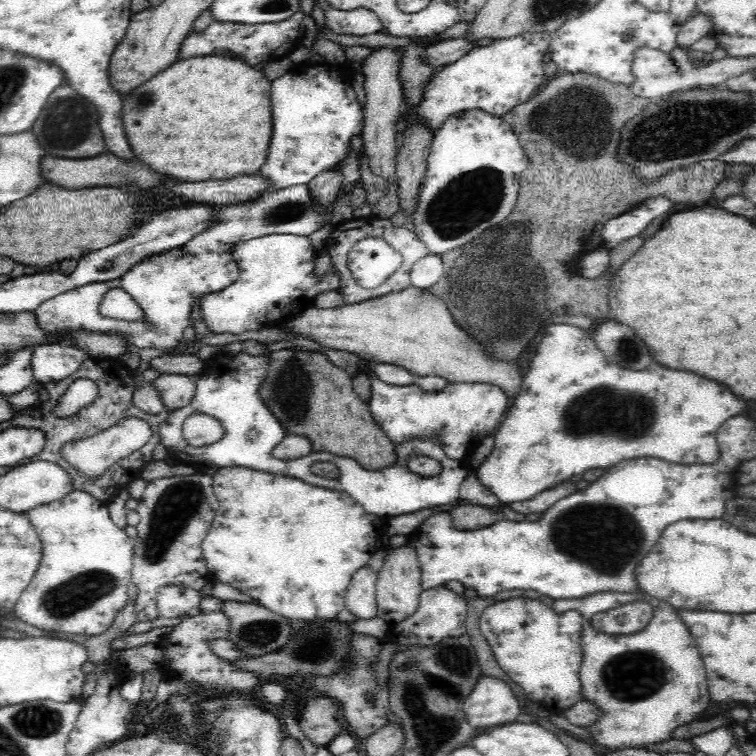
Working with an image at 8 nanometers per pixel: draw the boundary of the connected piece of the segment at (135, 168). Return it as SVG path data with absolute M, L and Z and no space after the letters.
M104 152L102 156L88 158L88 160L64 160L64 158L44 156L40 170L42 170L42 176L48 182L54 182L60 188L72 188L72 190L94 188L94 186L122 186L122 184L128 184L128 182L134 182L134 184L138 184L140 188L146 190L146 188L154 188L154 186L162 184L160 176L150 172L148 168L144 168L140 162L124 162L122 158L118 158L112 152Z

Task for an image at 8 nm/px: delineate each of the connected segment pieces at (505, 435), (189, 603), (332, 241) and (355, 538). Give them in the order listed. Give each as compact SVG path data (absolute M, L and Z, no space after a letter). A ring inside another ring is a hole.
M550 324L546 328L546 336L542 338L542 344L530 364L530 370L528 374L522 378L522 386L520 386L520 392L514 400L514 406L508 408L506 412L506 418L502 420L498 432L494 434L494 448L492 448L492 454L480 464L478 468L478 482L488 488L492 494L496 494L496 498L500 500L500 504L504 506L510 506L512 502L524 502L524 500L532 500L534 496L540 496L540 492L544 492L546 488L554 488L552 484L560 484L562 480L570 480L572 476L576 474L584 474L586 470L592 470L592 468L610 468L622 460L628 460L628 458L642 458L642 456L650 456L650 458L660 458L660 460L668 460L668 462L674 462L674 464L682 464L682 466L690 466L690 464L712 464L718 460L718 442L716 442L716 430L734 414L740 414L742 410L746 408L746 402L736 398L726 386L714 382L714 380L708 380L708 378L702 378L702 376L696 376L692 372L680 372L680 370L670 370L670 368L662 368L660 364L652 364L650 368L646 370L628 370L628 368L622 368L614 362L608 362L606 356L602 354L602 350L598 350L596 342L594 342L594 336L592 336L592 330L582 330L578 326L572 326L572 324Z
M164 586L158 592L158 612L162 618L186 618L202 602L202 592L184 586Z
M374 216L362 218L362 220L352 218L350 222L344 222L344 224L336 226L336 228L330 232L330 238L328 238L328 242L324 244L324 248L328 250L328 254L330 254L330 258L332 258L334 272L338 272L338 276L340 276L340 288L338 288L338 292L344 296L344 302L346 302L346 304L362 304L362 302L366 302L366 300L376 300L376 298L382 298L382 296L388 296L388 294L394 294L394 292L404 292L408 286L412 286L412 280L410 280L410 270L412 270L412 266L414 266L418 260L422 260L424 256L432 254L432 252L428 250L428 246L426 246L412 230L408 230L408 228L396 228L388 218L380 220L380 218L374 218ZM366 238L380 238L380 240L384 240L386 244L390 244L392 248L396 248L396 250L404 256L402 266L390 276L390 280L386 280L384 284L380 284L378 288L362 288L362 286L358 286L358 282L356 282L354 276L352 276L352 270L348 268L348 254L350 254L350 250L352 250L360 240L366 240Z
M218 468L212 480L220 504L210 532L202 542L210 582L222 582L240 590L284 620L332 622L346 608L352 576L378 552L376 540L380 540L382 518L368 514L346 492L310 486L282 474L272 476L254 468Z

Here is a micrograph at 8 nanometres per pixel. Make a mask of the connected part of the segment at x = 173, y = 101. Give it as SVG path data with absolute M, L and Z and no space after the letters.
M230 56L176 60L124 98L122 124L136 158L176 180L230 180L256 174L268 156L272 134L272 82L264 72Z

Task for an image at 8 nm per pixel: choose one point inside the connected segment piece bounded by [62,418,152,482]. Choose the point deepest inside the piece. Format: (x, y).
(93, 456)

